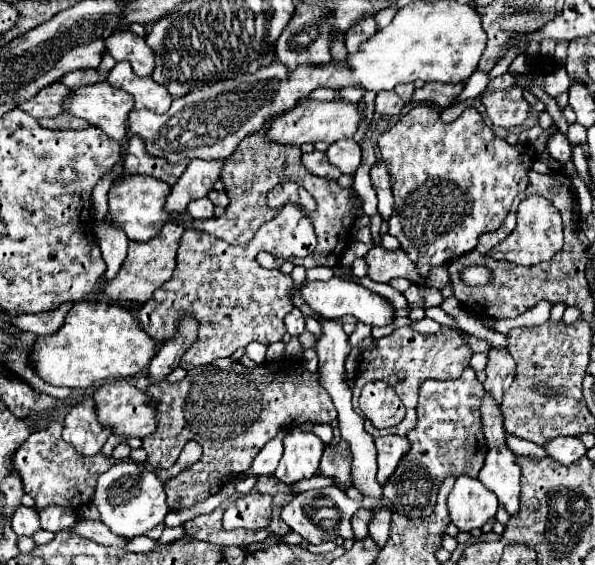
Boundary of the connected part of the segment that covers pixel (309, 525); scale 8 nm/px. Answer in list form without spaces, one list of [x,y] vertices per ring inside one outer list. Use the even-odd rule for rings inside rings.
[[[329,485],[329,487],[323,487],[323,489],[317,489],[317,491],[305,491],[305,493],[299,493],[297,499],[293,499],[291,503],[287,503],[281,511],[281,519],[295,531],[299,533],[303,539],[307,539],[309,543],[313,545],[319,545],[323,541],[329,541],[335,537],[343,537],[343,539],[353,539],[353,533],[351,533],[351,515],[359,509],[359,507],[365,507],[367,501],[353,501],[349,499],[339,487],[335,485]]]

